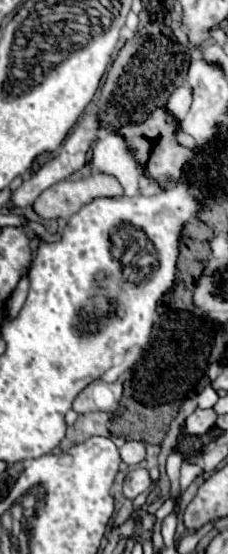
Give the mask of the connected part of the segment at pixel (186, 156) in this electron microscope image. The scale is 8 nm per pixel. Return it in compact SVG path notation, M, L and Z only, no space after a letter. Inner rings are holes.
M155 110L155 114L151 114L151 118L147 118L147 122L139 124L139 126L125 126L123 130L119 130L119 134L127 140L127 144L135 150L135 158L137 162L155 178L155 180L165 180L165 178L175 178L179 180L183 176L183 166L195 158L195 154L189 148L183 148L175 142L175 134L179 132L179 124L167 114L167 110Z

